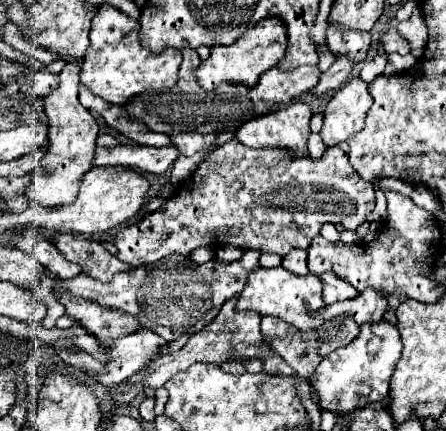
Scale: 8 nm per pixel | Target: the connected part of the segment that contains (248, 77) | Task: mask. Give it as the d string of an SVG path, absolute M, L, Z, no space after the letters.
M266 17L266 19L258 21L252 29L248 29L232 45L210 47L210 57L206 61L202 61L196 69L198 85L204 87L204 91L216 91L216 87L220 87L220 83L238 83L238 85L252 87L258 83L260 75L266 69L276 67L276 63L284 57L286 45L288 45L286 25L282 21L278 21L276 17Z

